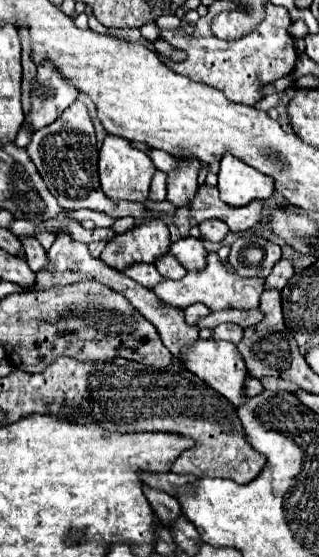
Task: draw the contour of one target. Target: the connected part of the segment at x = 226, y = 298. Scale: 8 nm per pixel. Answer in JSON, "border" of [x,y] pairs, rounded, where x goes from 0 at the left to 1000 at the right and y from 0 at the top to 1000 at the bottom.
{"border":[[[677,454],[652,458],[652,476],[633,487],[596,487],[577,501],[539,504],[514,501],[476,519],[514,544],[583,555],[608,544],[639,544],[665,558],[690,555],[803,555],[815,548],[815,530],[828,522],[828,501],[815,497],[752,497],[715,472],[696,472]]]}

